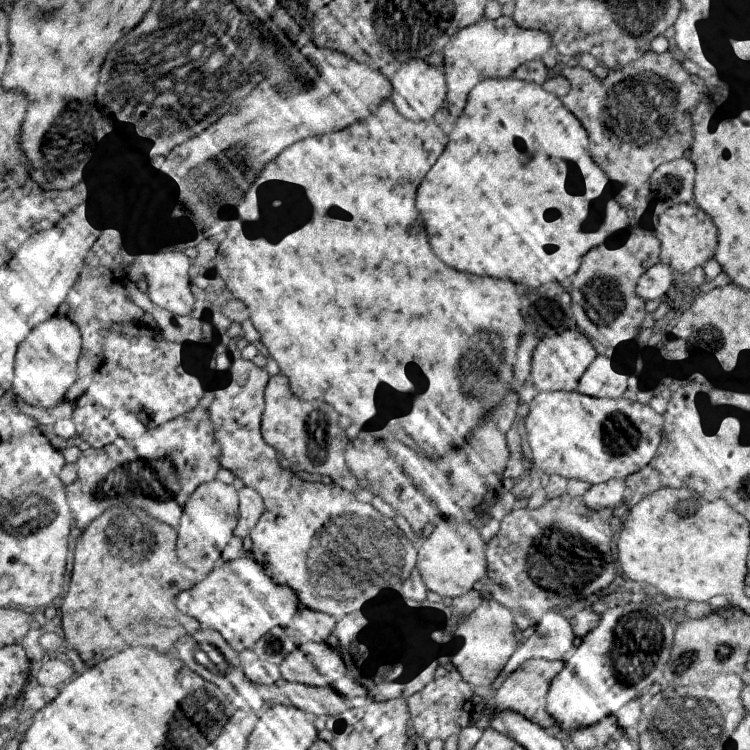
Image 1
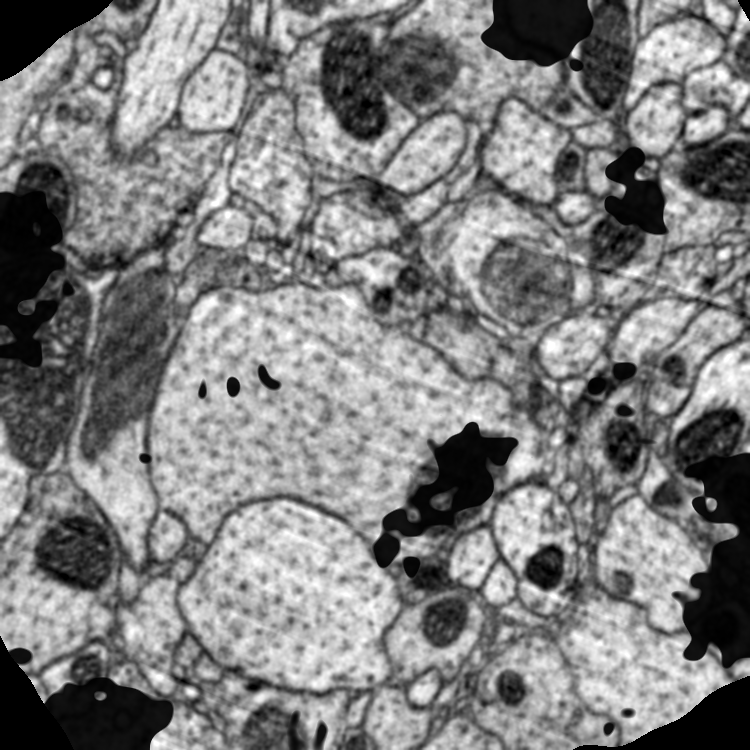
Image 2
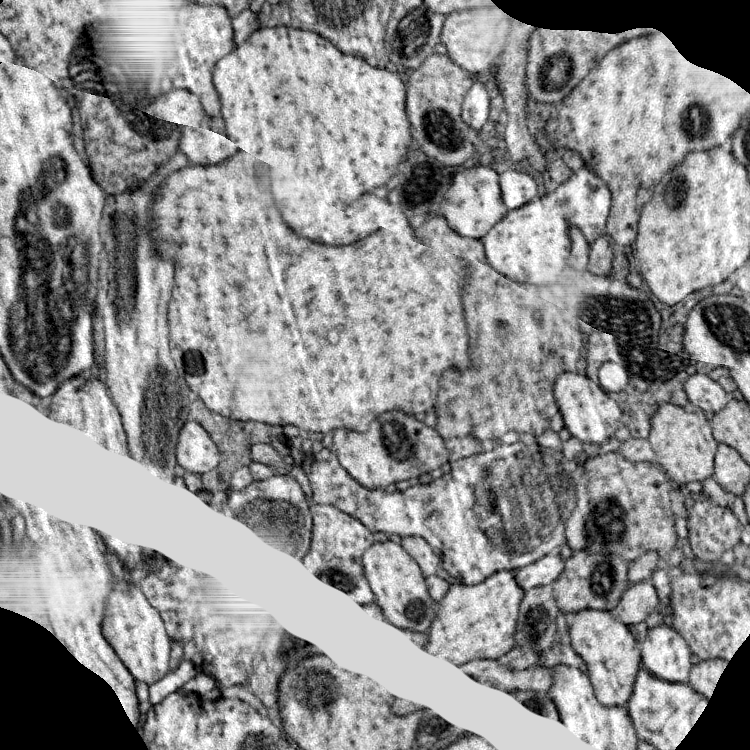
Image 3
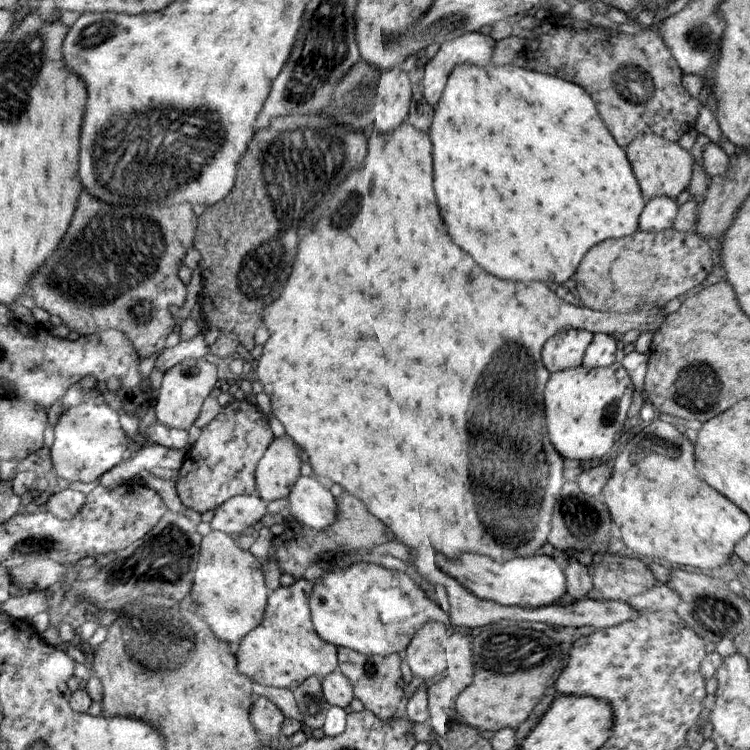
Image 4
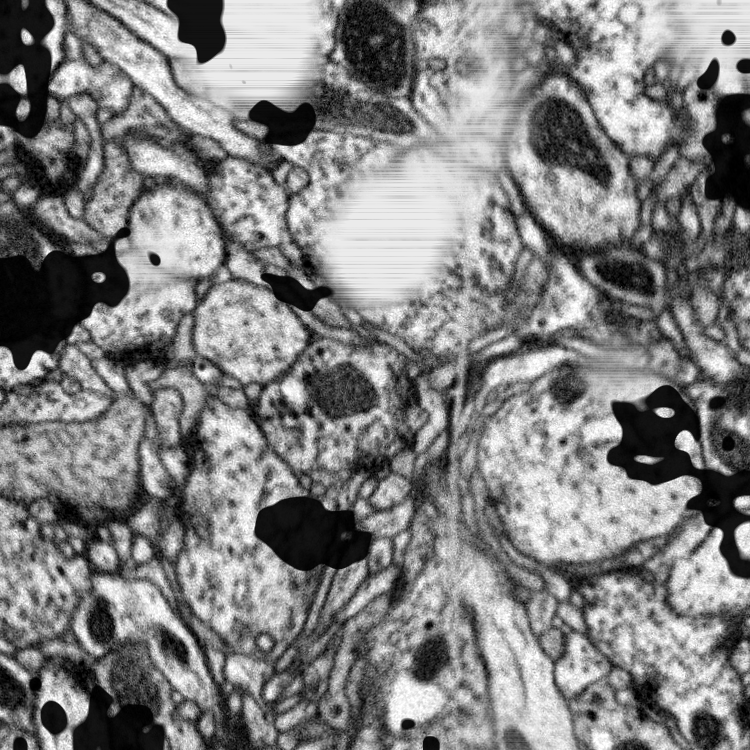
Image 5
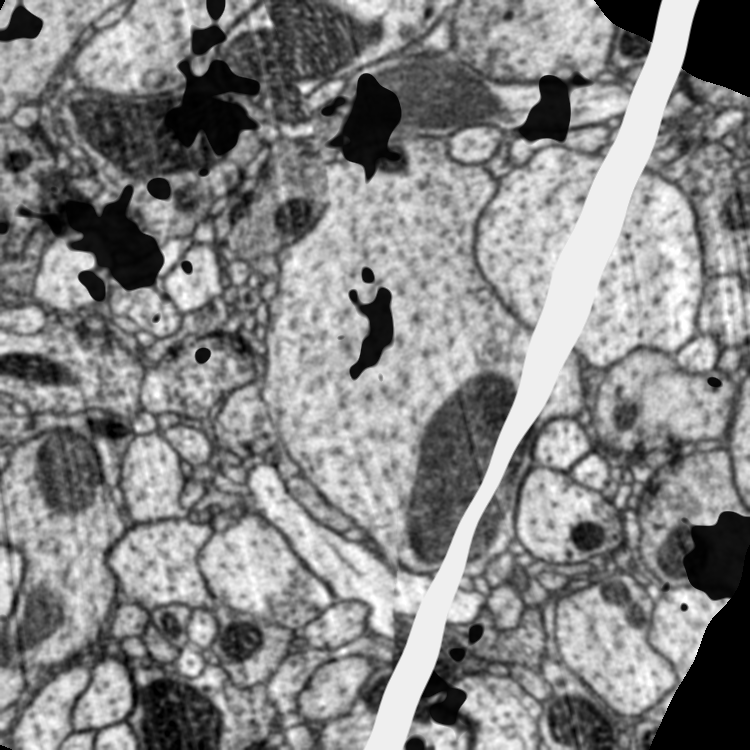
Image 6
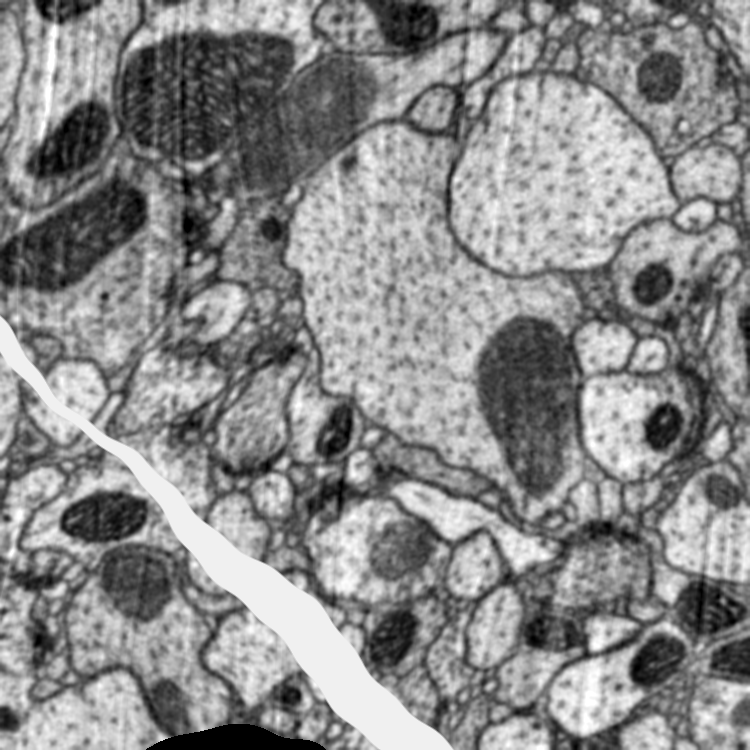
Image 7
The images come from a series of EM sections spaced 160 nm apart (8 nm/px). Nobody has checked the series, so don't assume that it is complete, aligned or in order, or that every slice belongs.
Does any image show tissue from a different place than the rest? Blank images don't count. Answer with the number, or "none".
5

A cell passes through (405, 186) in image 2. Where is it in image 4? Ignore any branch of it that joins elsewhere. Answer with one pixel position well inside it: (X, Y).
(229, 585)

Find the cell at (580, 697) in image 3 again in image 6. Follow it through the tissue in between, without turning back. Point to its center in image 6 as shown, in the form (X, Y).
(44, 724)

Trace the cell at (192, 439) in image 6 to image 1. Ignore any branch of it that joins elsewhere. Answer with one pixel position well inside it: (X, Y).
(250, 504)

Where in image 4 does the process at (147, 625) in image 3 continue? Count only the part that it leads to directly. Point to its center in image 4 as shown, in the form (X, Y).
(88, 442)

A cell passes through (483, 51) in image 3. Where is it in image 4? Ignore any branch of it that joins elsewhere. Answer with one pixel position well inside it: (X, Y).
(660, 167)

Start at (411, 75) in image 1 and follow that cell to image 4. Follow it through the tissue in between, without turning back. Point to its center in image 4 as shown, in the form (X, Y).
(385, 100)

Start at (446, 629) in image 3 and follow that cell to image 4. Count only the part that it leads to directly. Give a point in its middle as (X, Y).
(285, 647)

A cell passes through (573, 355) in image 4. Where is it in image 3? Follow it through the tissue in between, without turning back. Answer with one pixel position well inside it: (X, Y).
(472, 206)

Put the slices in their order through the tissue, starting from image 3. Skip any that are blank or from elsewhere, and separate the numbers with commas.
3, 1, 2, 7, 6, 4

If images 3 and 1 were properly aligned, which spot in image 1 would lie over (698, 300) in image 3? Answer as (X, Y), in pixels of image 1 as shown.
(637, 590)

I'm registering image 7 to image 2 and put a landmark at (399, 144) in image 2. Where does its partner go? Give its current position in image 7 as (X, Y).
(210, 502)

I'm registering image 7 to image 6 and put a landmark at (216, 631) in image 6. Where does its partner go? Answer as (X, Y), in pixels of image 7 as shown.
(367, 645)

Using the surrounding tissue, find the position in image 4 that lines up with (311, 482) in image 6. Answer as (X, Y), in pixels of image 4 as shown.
(362, 490)

